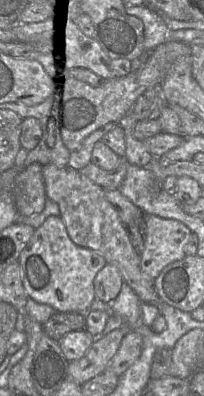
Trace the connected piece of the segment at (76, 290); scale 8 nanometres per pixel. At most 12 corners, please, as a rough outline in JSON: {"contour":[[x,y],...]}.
{"contour":[[62,218],[35,228],[18,263],[29,298],[86,314],[107,261]]}

